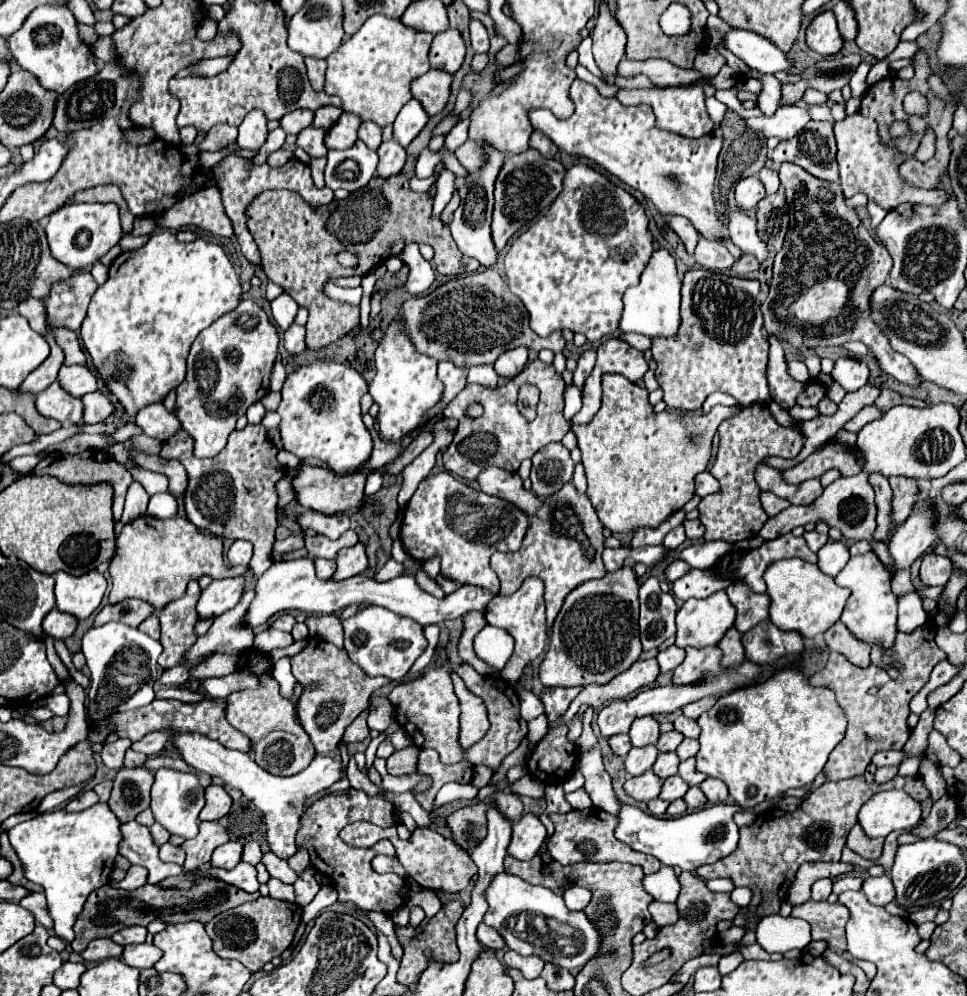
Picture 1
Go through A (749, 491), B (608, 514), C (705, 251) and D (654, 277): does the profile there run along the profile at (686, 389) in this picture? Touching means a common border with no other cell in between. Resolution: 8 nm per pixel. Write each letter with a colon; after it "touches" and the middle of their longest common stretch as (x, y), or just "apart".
A: touches (754, 402)
B: touches (682, 411)
C: touches (712, 269)
D: touches (679, 315)

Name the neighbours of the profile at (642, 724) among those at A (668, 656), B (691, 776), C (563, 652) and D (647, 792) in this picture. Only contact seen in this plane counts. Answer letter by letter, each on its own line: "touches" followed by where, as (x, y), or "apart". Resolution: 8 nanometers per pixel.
A: apart
B: apart
C: apart
D: apart

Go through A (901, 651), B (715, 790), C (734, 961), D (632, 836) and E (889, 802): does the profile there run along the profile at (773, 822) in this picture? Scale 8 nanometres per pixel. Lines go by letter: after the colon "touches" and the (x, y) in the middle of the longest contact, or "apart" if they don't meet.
A: touches (845, 778)
B: apart
C: apart
D: touches (723, 856)
E: touches (887, 790)

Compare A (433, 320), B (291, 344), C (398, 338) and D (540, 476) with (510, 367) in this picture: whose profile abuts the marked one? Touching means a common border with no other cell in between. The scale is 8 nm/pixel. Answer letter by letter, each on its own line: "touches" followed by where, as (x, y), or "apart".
A: touches (512, 349)
B: apart
C: apart
D: apart

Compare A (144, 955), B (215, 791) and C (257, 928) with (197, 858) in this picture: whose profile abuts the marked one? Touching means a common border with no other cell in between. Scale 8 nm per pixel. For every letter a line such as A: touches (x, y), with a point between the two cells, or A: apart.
A: apart
B: touches (209, 820)
C: apart

